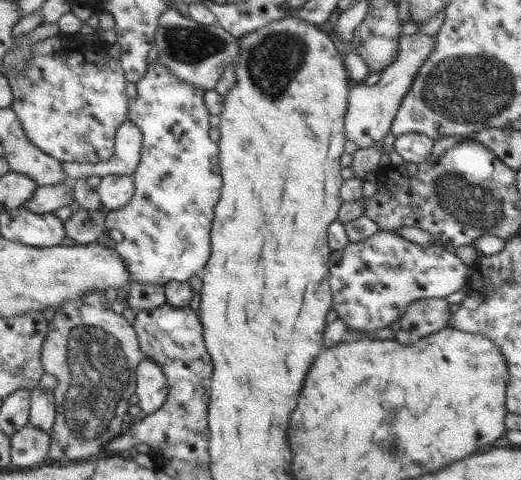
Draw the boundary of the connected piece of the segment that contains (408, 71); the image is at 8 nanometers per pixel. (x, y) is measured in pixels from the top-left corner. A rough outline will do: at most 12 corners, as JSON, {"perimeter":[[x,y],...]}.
{"perimeter":[[402,35],[396,61],[351,89],[346,139],[383,151],[434,36]]}

